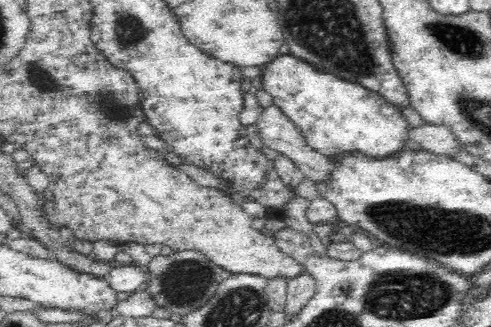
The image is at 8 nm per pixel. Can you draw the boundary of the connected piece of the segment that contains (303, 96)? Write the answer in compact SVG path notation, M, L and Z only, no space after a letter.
M281 55L265 66L261 77L263 90L272 95L273 103L295 123L309 149L314 149L333 165L355 154L383 161L409 150L407 140L411 126L401 111L361 86L339 81L333 74L318 72L290 55Z

